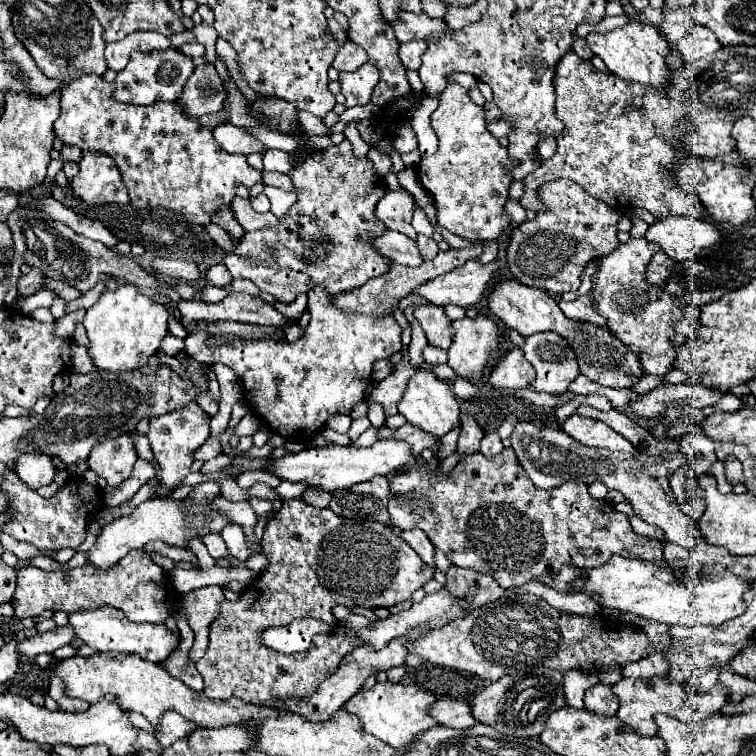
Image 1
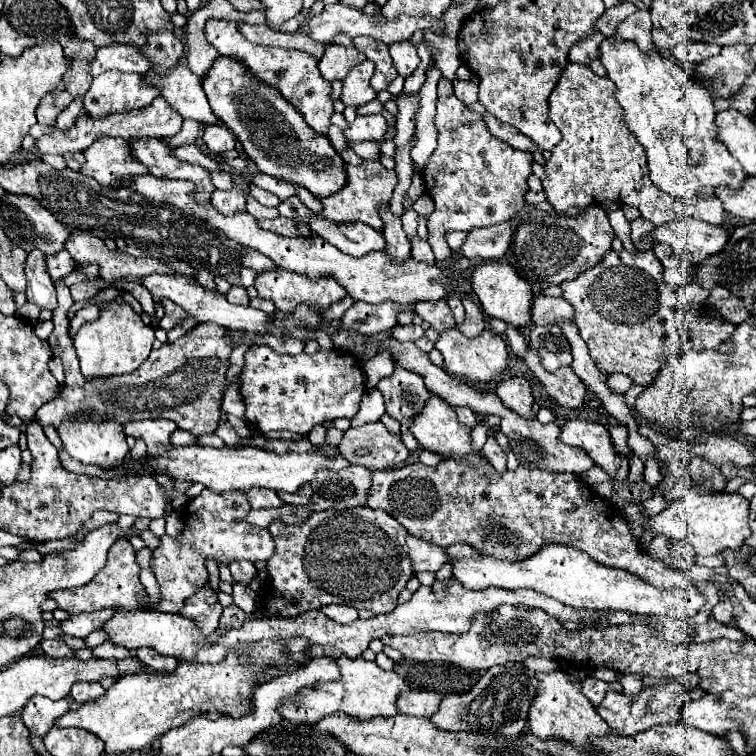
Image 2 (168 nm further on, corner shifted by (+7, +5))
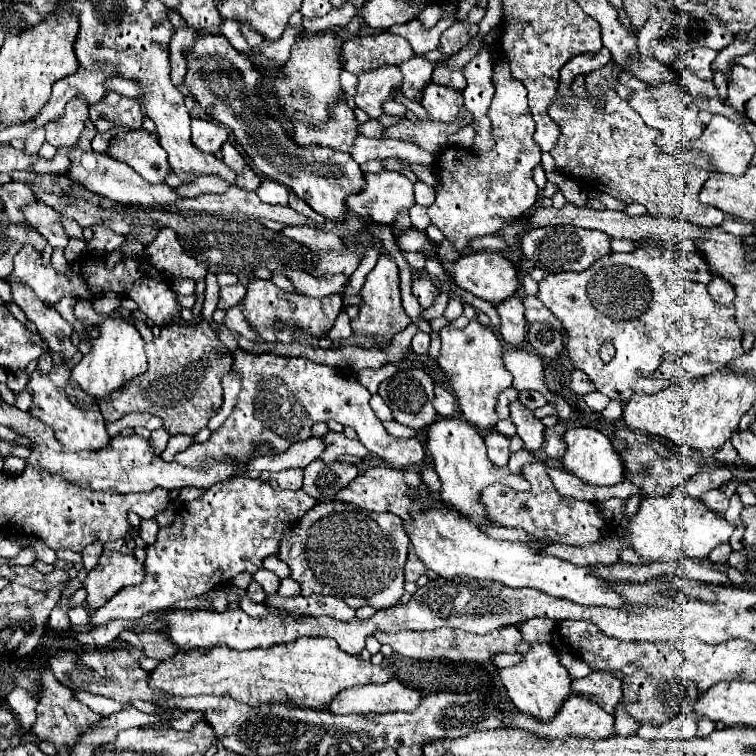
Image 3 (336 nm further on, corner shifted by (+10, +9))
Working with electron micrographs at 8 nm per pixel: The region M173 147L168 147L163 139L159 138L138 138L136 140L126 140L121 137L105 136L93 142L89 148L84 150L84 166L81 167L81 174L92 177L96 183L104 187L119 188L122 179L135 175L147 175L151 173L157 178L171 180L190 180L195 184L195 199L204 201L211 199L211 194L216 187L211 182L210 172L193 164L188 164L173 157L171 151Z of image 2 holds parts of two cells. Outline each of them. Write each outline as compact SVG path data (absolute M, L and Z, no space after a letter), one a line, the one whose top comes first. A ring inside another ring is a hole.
M105 136L84 150L81 174L92 177L104 187L119 188L122 179L147 175L148 168L133 156L130 141L121 137Z
M138 138L130 141L133 156L148 168L148 173L157 178L171 180L190 180L195 184L195 199L211 199L216 187L211 182L210 172L193 164L173 157L173 147L168 147L163 139Z

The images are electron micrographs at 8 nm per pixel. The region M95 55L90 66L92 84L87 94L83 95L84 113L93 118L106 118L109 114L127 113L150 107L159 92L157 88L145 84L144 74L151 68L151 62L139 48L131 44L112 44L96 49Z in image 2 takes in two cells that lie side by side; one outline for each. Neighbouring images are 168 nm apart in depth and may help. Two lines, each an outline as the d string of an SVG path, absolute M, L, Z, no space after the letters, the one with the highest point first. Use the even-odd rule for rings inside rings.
M112 44L112 46L96 49L95 55L90 66L92 77L114 69L122 73L144 75L151 68L150 59L131 44Z
M118 70L103 72L93 77L87 94L83 95L83 112L89 117L106 118L113 113L127 113L132 110L142 110L150 107L155 97L159 95L157 88L145 84L144 75L136 73L122 73Z

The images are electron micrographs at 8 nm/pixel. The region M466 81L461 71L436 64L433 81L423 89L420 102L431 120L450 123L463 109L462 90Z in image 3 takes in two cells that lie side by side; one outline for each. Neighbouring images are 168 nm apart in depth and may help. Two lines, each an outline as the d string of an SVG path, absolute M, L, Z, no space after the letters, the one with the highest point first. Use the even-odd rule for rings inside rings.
M436 64L433 72L433 82L448 86L457 91L464 90L467 84L461 71L452 71L443 64Z
M433 81L423 89L420 102L434 121L455 121L463 109L462 91Z

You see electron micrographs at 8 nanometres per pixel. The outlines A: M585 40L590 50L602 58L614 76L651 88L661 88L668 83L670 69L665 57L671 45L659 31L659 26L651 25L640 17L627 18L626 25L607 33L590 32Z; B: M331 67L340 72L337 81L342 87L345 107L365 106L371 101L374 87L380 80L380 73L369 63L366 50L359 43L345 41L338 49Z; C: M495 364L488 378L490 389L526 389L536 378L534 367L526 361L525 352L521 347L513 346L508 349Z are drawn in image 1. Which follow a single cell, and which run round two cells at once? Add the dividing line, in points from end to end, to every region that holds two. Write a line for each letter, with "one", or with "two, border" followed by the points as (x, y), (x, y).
A: one
B: two, border (368, 62), (364, 62), (353, 70), (342, 70), (340, 72)
C: one

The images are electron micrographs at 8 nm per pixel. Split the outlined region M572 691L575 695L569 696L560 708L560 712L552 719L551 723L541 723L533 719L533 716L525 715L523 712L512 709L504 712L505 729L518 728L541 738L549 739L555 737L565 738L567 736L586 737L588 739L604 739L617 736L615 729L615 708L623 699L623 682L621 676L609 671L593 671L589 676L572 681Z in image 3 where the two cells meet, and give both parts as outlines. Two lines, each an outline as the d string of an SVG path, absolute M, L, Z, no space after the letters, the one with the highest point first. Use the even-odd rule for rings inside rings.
M593 671L589 676L572 681L575 695L598 698L609 713L615 713L617 704L623 699L621 676L609 671Z
M572 695L566 699L563 708L552 719L551 723L541 723L533 719L533 716L525 715L523 712L512 709L511 712L504 712L505 729L518 728L541 738L549 739L555 737L565 738L567 736L586 737L588 739L604 739L617 736L615 729L615 715L609 713L600 704L598 698L587 697L586 695Z

